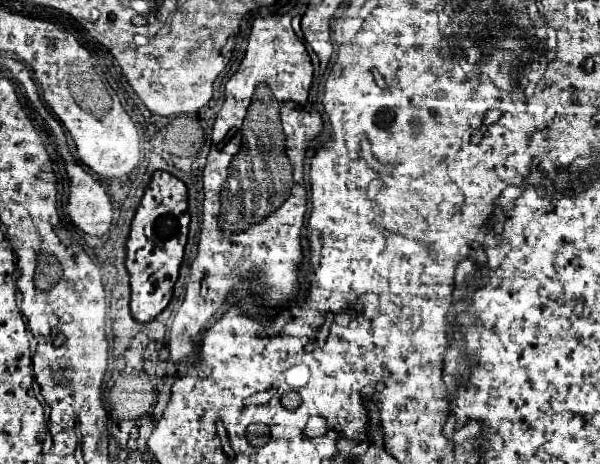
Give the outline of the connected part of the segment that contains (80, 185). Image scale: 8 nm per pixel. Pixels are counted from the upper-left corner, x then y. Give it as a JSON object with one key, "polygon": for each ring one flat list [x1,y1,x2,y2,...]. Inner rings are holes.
{"polygon":[[66,162,66,172,70,180,66,206,70,220,86,234,102,236,112,222,112,204,104,186,76,162]]}

